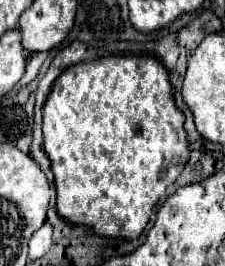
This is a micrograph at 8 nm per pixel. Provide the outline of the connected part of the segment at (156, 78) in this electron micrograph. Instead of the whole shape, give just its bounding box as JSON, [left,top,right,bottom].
[44,54,188,238]

